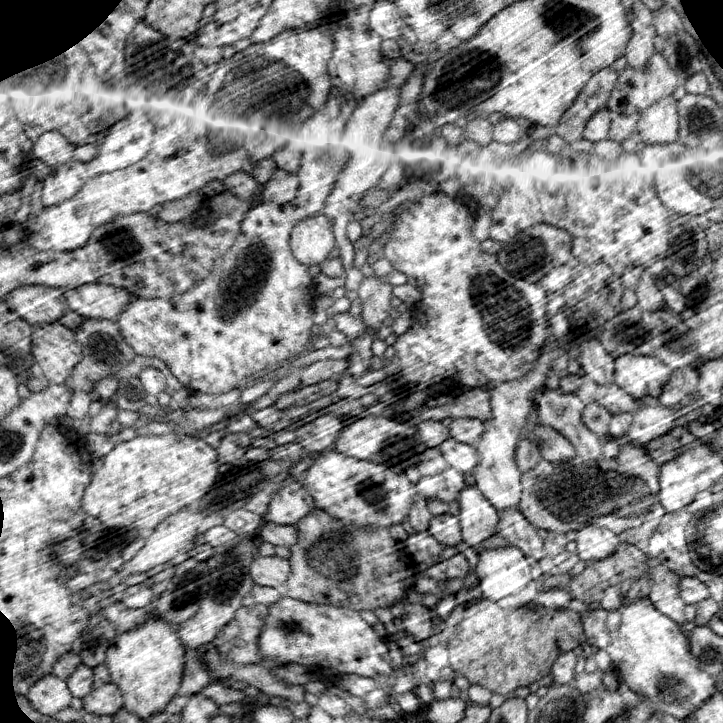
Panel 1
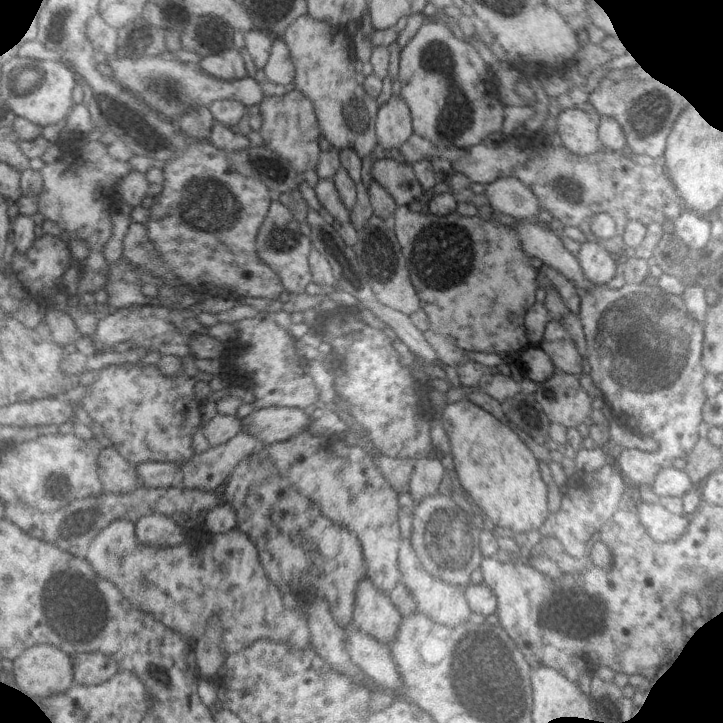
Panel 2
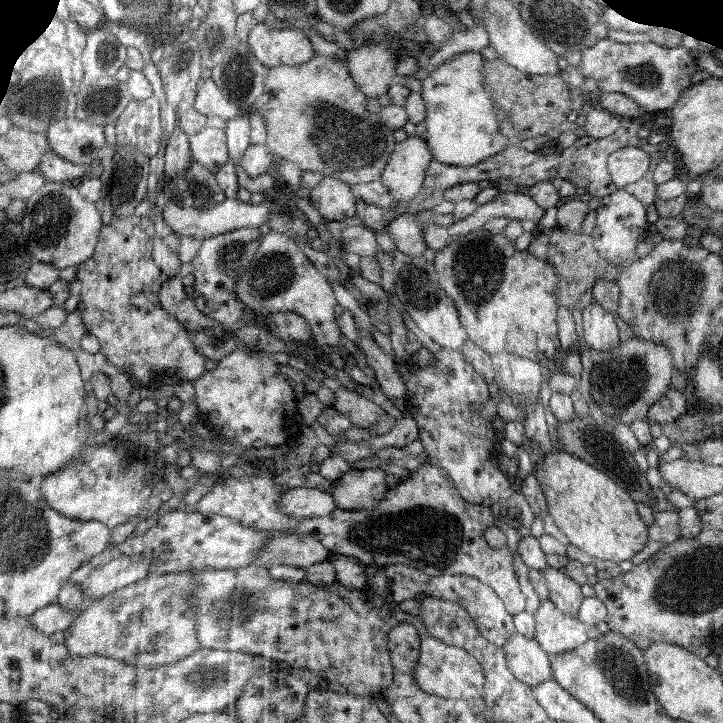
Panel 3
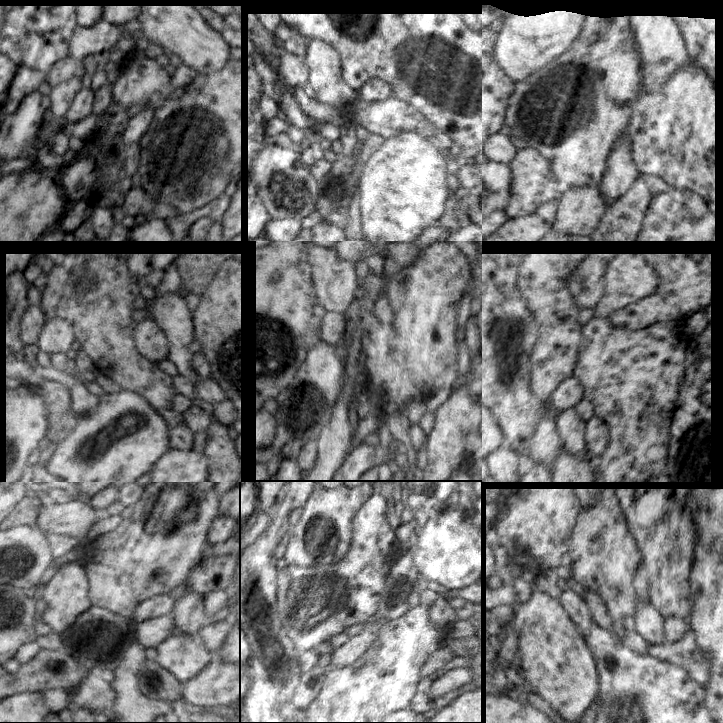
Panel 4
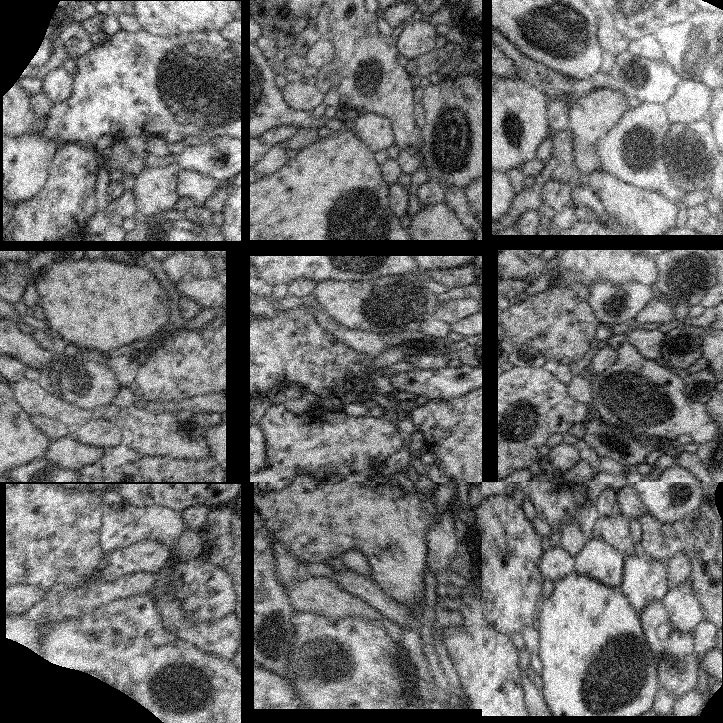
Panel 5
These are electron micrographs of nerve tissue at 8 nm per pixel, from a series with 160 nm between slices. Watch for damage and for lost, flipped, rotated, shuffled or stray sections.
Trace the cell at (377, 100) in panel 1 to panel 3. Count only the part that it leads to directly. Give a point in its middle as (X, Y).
(302, 503)

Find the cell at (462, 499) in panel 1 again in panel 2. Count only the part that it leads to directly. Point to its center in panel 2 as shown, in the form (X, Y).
(569, 187)

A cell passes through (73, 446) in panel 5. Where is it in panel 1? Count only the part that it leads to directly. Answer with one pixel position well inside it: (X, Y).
(30, 302)

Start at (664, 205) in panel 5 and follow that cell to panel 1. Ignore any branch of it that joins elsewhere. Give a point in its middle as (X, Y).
(693, 470)

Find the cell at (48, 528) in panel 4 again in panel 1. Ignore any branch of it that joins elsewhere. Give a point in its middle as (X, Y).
(594, 542)

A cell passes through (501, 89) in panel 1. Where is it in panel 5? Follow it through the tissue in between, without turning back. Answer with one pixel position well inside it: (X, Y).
(593, 654)

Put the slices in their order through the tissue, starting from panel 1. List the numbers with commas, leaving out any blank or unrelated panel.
1, 3, 4, 2, 5

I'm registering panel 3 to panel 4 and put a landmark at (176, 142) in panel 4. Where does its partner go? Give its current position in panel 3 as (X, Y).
(691, 278)

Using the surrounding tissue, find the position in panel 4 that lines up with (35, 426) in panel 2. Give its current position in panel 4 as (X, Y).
(597, 617)

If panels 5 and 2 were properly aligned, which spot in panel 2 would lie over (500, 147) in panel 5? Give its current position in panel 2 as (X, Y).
(419, 81)

